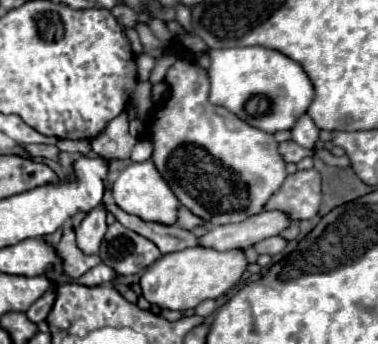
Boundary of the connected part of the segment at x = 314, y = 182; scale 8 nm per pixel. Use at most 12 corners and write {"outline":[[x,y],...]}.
{"outline":[[318,170],[288,174],[264,204],[292,222],[314,218],[322,200]]}

